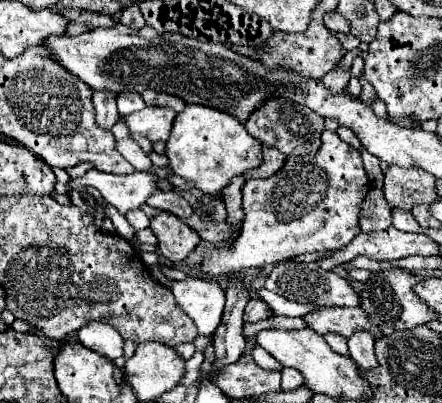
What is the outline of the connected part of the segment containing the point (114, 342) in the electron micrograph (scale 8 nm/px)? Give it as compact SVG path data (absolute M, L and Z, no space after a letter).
M105 322L85 324L83 328L79 328L77 336L83 346L99 352L109 360L115 360L123 354L123 338L115 328L111 328L111 324Z

